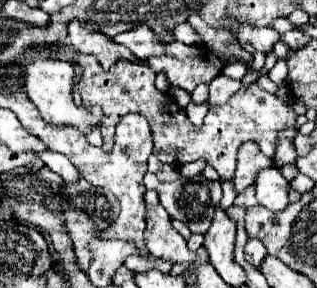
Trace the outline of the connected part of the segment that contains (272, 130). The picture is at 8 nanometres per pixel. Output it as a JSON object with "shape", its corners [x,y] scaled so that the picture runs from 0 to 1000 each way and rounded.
{"shape":[[[240,191],[240,226],[259,233],[259,267],[240,295],[246,323],[259,330],[259,358],[271,372],[315,365],[328,378],[328,420],[315,434],[315,455],[328,476],[322,524],[353,517],[360,441],[372,413],[404,392],[435,392],[467,406],[467,427],[486,462],[486,538],[511,566],[580,573],[618,552],[644,552],[694,601],[700,622],[732,622],[744,594],[744,538],[763,497],[808,490],[833,538],[864,545],[877,462],[934,427],[934,392],[909,358],[833,316],[814,288],[795,288],[757,309],[751,323],[738,323],[707,365],[662,372],[644,413],[644,434],[618,441],[587,406],[587,385],[530,323],[505,323],[486,302],[492,253],[473,247],[473,233],[429,226],[410,212],[372,212],[341,247],[328,247],[309,205],[284,191]]]}

